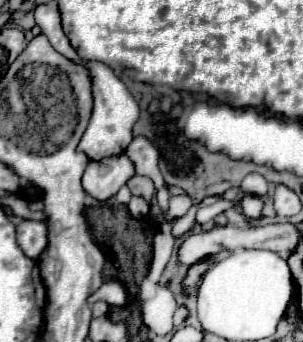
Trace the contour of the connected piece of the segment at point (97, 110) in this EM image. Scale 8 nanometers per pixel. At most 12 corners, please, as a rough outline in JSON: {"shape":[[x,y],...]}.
{"shape":[[103,63],[93,79],[93,115],[79,151],[89,161],[123,153],[139,105]]}

